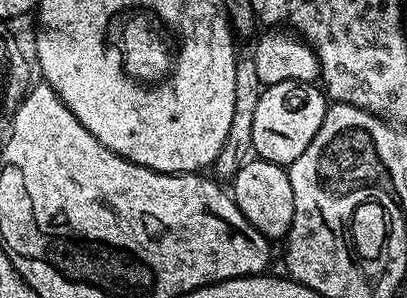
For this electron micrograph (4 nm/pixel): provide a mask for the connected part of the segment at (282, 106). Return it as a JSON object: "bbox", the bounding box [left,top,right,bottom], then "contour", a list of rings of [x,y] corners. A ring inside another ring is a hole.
{"bbox":[252,81,328,165],"contour":[[[287,81],[267,86],[254,110],[252,149],[255,156],[275,165],[292,165],[294,159],[310,147],[310,139],[318,135],[328,106],[321,86],[311,81]]]}

